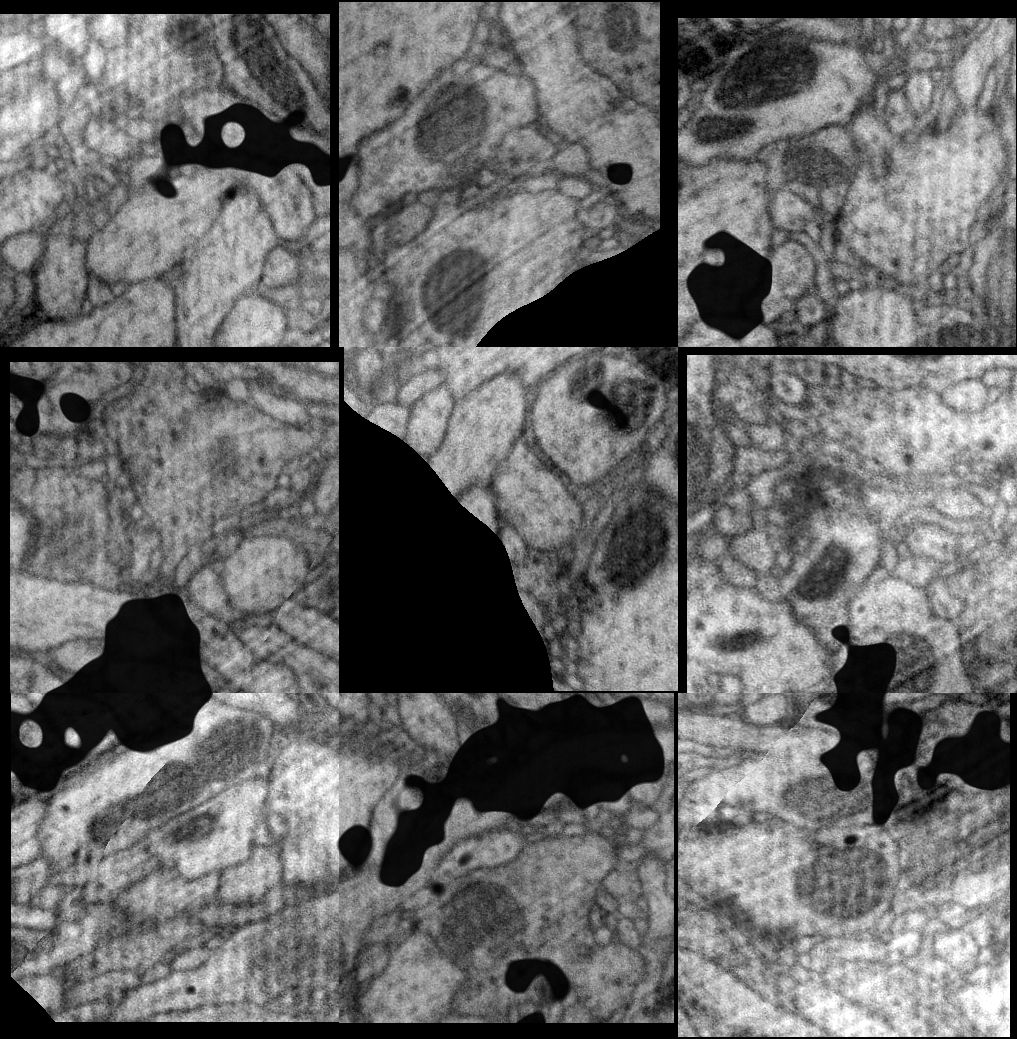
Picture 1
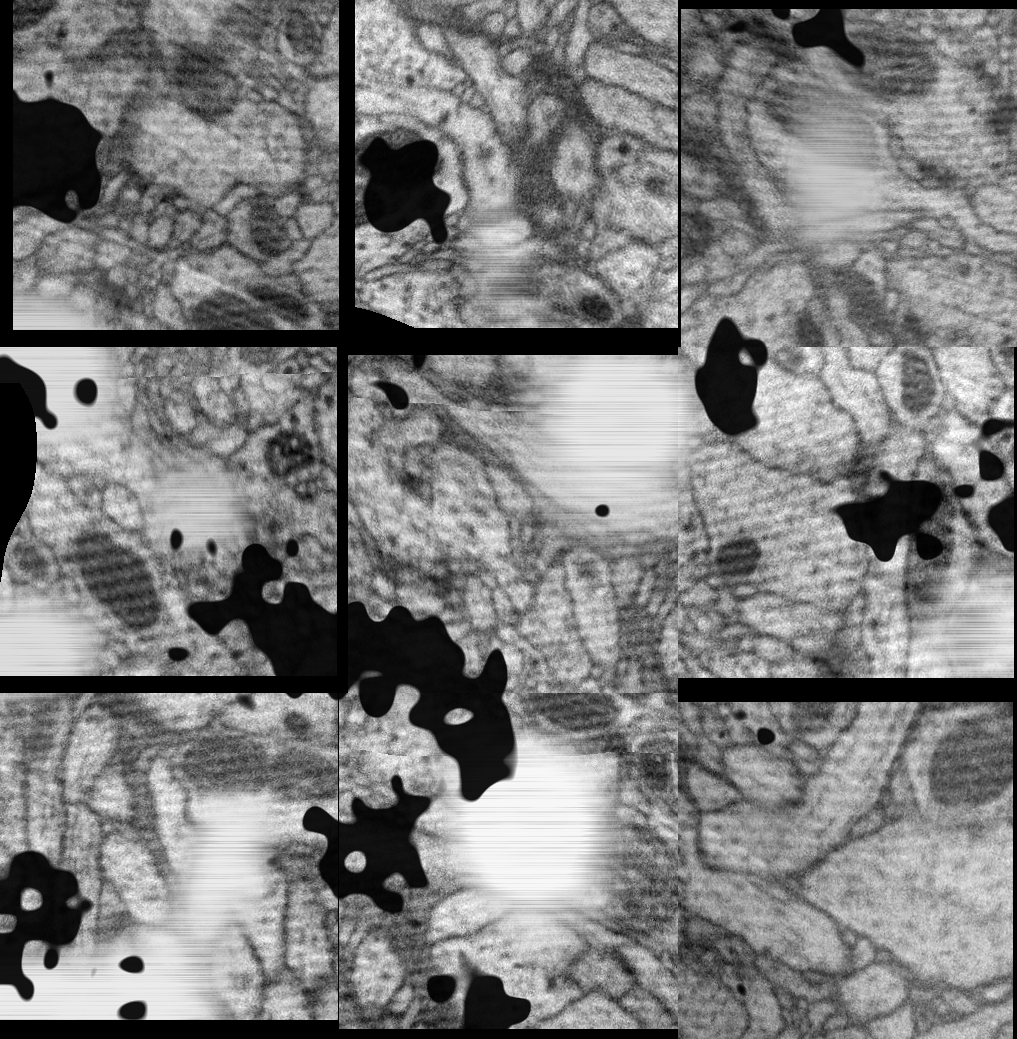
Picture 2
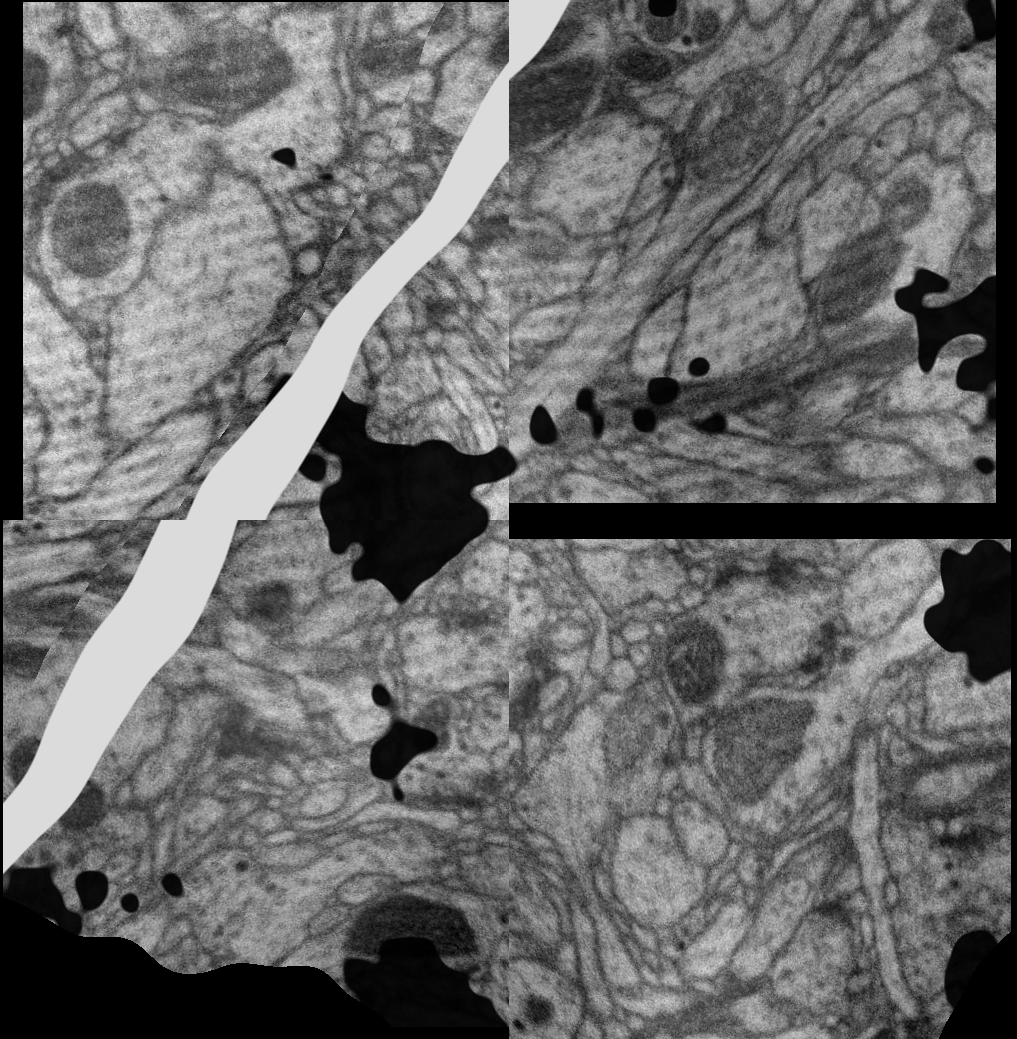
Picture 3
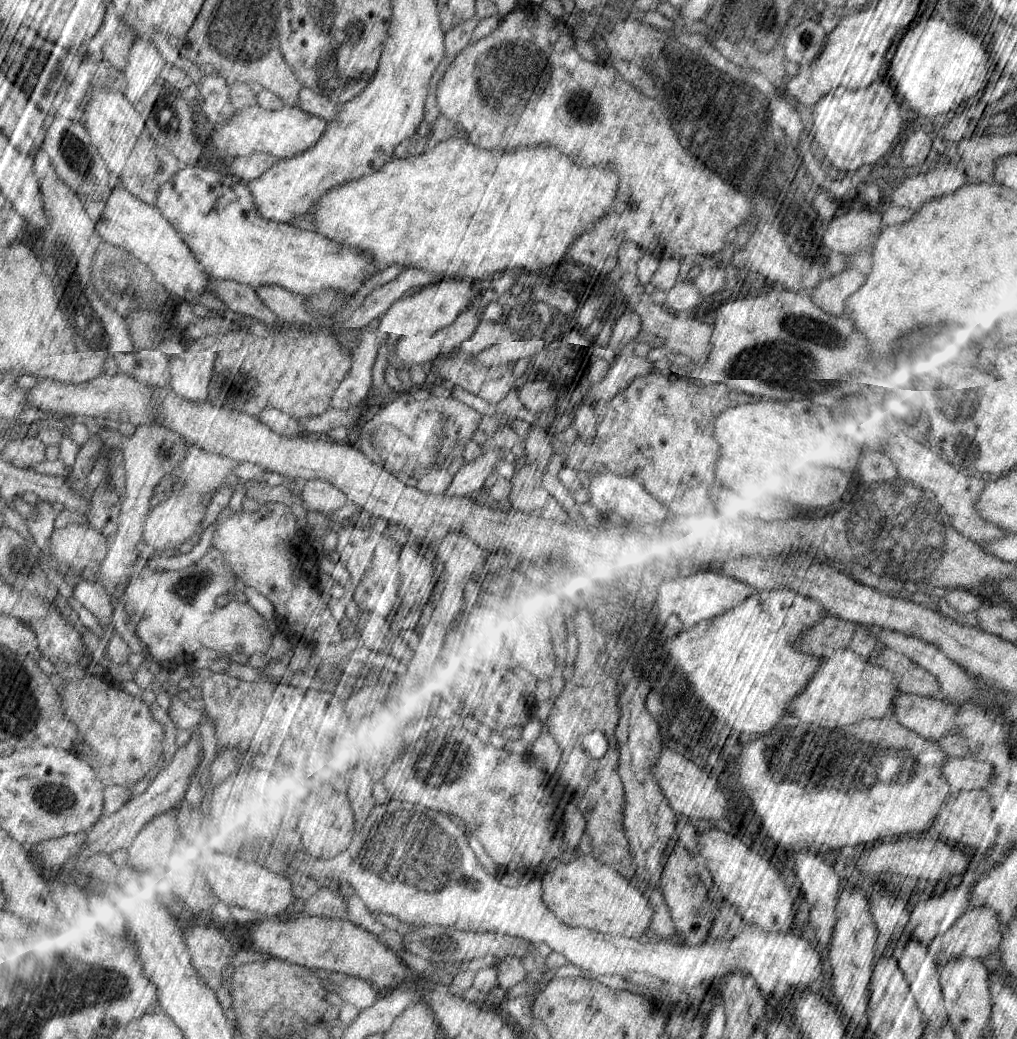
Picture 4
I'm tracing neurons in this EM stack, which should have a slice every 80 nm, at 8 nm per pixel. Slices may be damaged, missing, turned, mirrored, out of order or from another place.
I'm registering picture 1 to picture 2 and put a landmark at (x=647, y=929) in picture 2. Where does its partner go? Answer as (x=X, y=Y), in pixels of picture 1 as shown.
(x=261, y=938)

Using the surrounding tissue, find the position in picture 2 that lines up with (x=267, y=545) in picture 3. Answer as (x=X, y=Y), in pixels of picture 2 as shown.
(x=689, y=980)

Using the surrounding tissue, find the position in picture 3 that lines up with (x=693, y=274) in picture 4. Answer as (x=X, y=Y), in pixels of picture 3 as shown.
(x=360, y=166)

